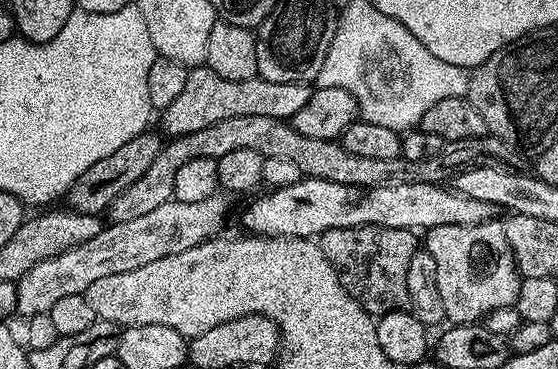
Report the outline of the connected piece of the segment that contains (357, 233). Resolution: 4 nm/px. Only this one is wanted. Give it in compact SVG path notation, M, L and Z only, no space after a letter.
M378 225L339 227L322 233L319 244L325 258L337 268L345 290L368 313L393 313L408 306L407 267L411 264L411 255L415 255L419 247L419 237L414 230Z

